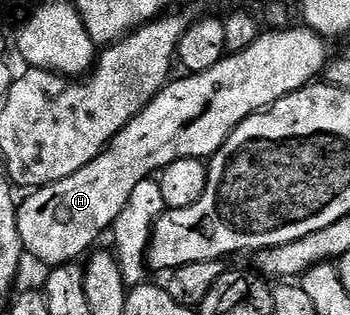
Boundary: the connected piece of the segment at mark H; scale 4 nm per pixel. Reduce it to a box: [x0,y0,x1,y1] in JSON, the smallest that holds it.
[18,26,328,266]

